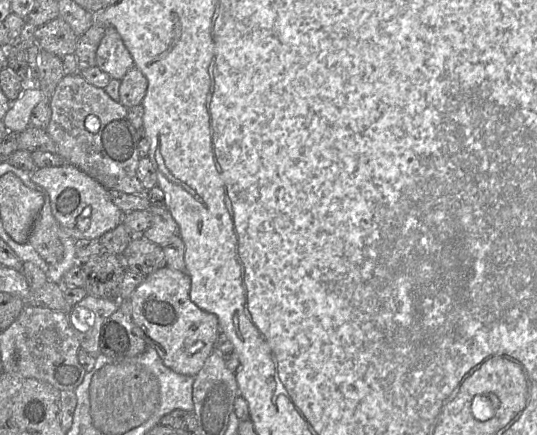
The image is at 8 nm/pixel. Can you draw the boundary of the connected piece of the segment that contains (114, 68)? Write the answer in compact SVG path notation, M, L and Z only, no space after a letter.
M107 27L97 49L96 66L112 79L122 80L134 67L133 57L114 27Z

